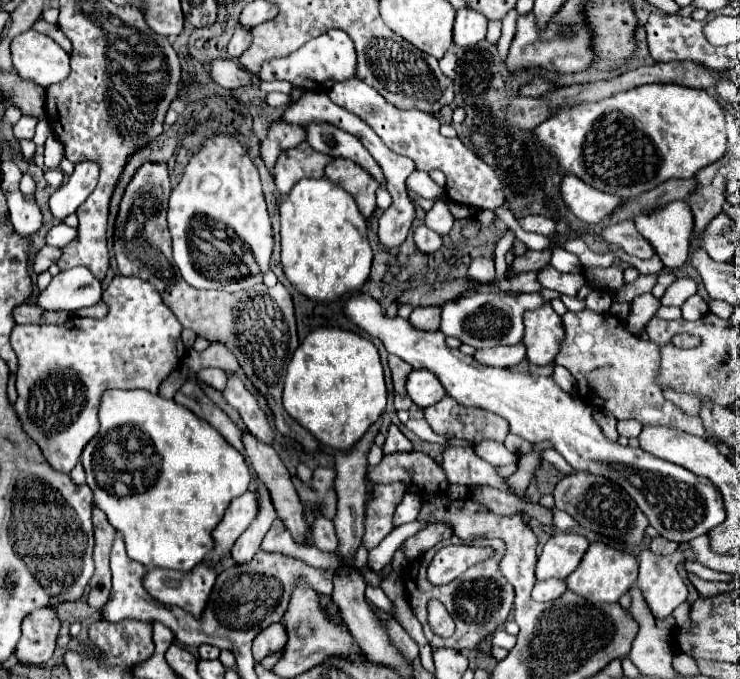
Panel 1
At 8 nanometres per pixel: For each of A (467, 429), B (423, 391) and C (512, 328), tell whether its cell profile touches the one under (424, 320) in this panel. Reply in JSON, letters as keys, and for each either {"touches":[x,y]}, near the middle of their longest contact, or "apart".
{"A":"apart","B":"apart","C":{"touches":[440,317]}}

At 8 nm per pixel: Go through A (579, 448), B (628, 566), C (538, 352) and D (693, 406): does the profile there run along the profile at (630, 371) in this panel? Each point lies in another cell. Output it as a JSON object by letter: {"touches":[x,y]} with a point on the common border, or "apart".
{"A":{"touches":[585,402]},"B":"apart","C":{"touches":[561,340]},"D":{"touches":[677,406]}}

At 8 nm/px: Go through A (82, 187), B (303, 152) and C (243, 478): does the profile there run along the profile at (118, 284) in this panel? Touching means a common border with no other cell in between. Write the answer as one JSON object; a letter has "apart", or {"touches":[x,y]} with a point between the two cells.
{"A":"apart","B":"apart","C":{"touches":[99,407]}}

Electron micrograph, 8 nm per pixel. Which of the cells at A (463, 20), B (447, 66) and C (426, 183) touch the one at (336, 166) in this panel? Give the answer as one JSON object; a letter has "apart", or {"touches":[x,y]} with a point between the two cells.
{"A":"apart","B":"apart","C":"apart"}

